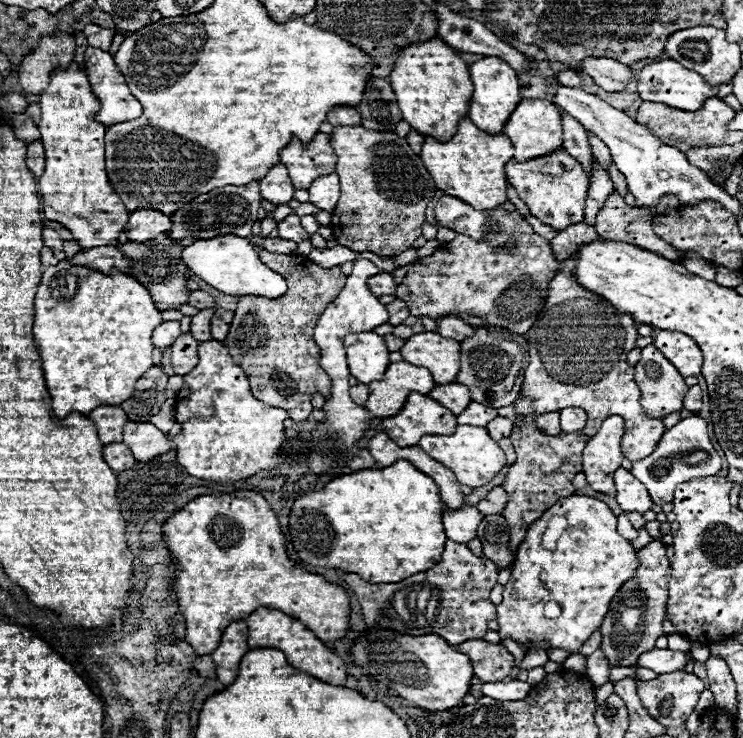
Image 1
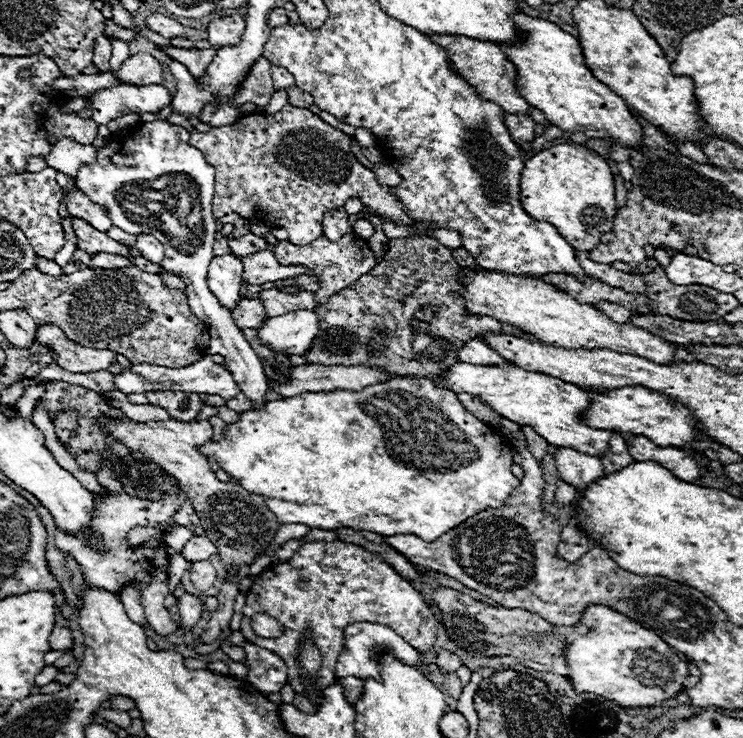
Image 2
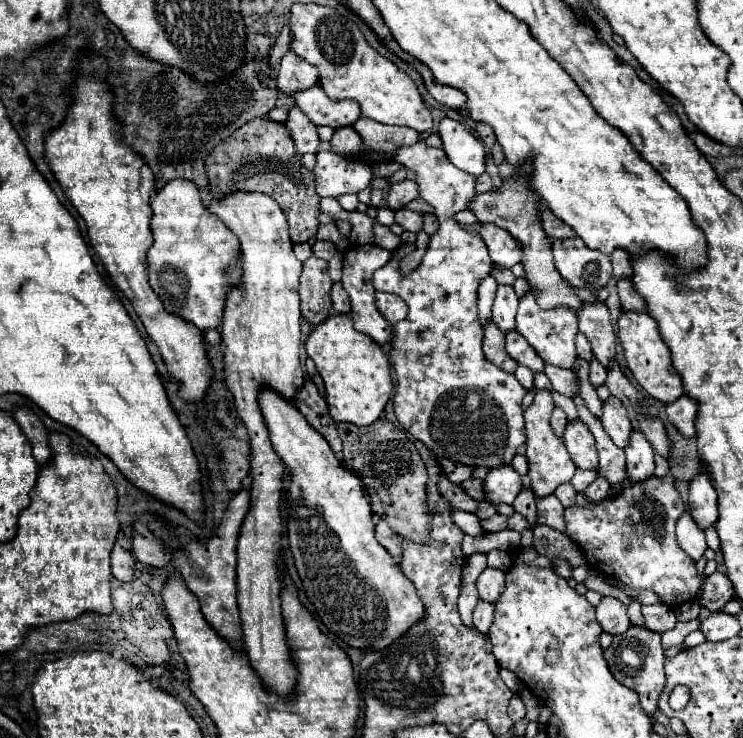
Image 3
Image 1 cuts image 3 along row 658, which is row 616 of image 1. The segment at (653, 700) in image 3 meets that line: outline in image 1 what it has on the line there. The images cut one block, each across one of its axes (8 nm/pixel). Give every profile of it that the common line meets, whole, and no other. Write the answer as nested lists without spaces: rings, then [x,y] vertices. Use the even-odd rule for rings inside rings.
[[[652,540],[636,556],[640,560],[640,568],[636,570],[636,576],[628,580],[612,598],[610,610],[600,626],[600,634],[602,634],[600,650],[606,654],[610,668],[636,666],[636,660],[640,658],[640,654],[650,652],[654,648],[656,638],[664,634],[662,622],[666,616],[668,578],[670,578],[668,576],[670,562],[666,558],[666,546],[658,540]]]

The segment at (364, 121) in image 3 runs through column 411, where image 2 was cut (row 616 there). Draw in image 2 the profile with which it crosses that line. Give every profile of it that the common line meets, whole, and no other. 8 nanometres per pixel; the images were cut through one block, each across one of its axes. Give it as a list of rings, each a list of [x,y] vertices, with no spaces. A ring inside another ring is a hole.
[[[130,584],[130,586],[126,586],[126,588],[122,590],[122,594],[120,594],[120,600],[122,600],[124,608],[126,608],[126,614],[128,614],[128,618],[132,618],[136,624],[140,624],[140,626],[148,628],[148,622],[146,622],[146,618],[144,618],[142,606],[140,606],[138,588],[136,588],[134,584]]]

